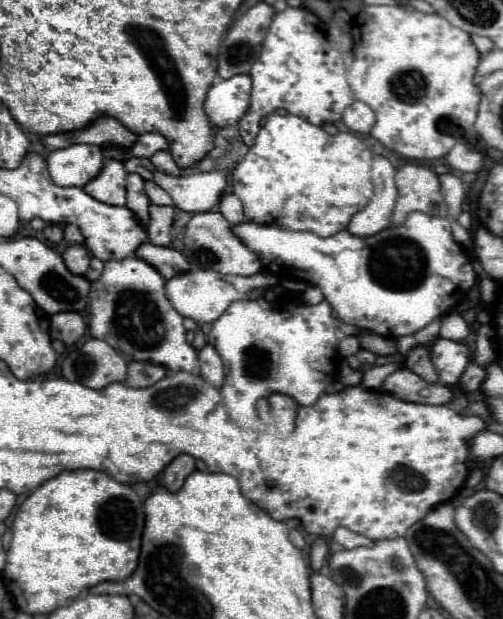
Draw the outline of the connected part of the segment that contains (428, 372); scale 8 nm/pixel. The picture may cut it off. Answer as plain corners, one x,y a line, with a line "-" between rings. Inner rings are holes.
415,347
407,353
405,359
405,367
409,367
409,371
421,375
421,379
425,379
427,383
435,383
437,381
437,371
429,359
429,349
427,347

